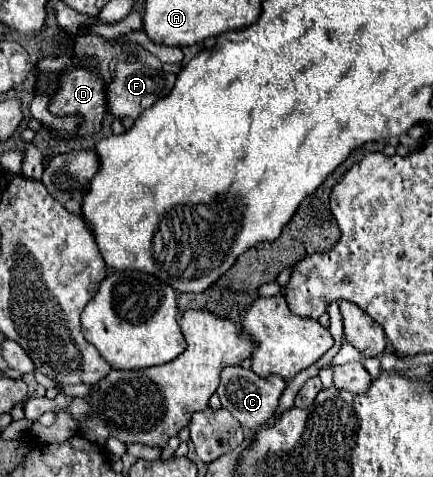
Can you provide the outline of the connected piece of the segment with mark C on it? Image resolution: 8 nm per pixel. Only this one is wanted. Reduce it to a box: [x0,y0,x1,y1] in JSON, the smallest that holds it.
[218,365,286,429]

